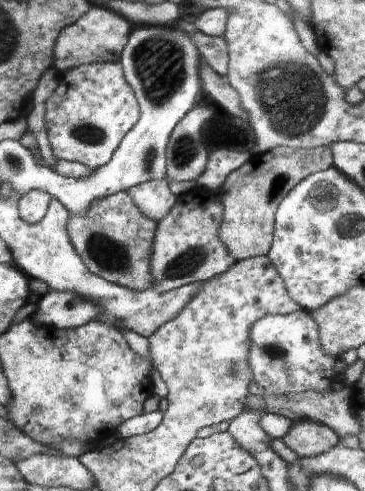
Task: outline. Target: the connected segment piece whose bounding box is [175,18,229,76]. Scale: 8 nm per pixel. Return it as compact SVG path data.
M180 18L175 24L180 30L192 34L192 42L200 50L203 61L220 76L226 76L229 67L229 51L228 42L224 40L224 36L210 36L198 32L193 27L193 23L183 21Z

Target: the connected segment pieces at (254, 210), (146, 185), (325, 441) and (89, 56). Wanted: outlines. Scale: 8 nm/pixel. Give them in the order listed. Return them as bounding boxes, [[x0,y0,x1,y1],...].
[[218,146,334,261],[127,180,177,220],[281,418,339,458],[55,5,130,74]]

